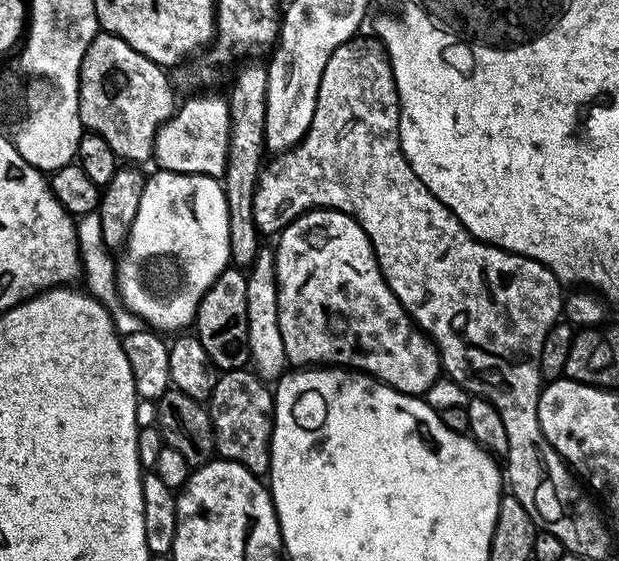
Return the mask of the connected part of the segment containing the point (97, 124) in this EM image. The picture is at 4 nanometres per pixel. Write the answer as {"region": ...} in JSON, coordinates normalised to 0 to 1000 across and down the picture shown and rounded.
{"region":[[[160,57],[134,100],[131,141],[128,143],[128,207],[132,226],[145,239],[166,242],[179,257],[179,271],[202,292],[229,292],[247,282],[250,242],[260,223],[276,209],[283,194],[279,153],[265,123],[252,118],[237,100],[218,93],[212,78],[192,71],[192,64]]]}

